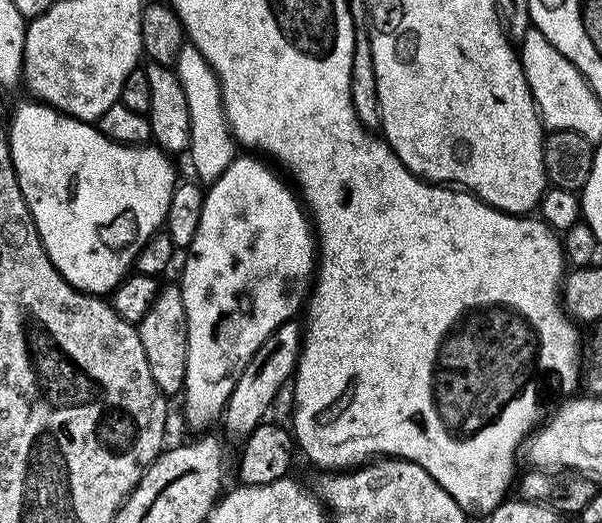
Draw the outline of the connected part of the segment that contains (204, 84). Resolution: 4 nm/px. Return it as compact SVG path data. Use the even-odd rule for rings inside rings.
M186 46L181 49L175 65L179 82L183 86L183 94L187 94L187 110L191 110L191 142L187 149L187 157L193 163L193 172L202 185L208 186L218 180L231 166L238 155L239 148L229 131L229 123L223 110L221 87L213 68L203 58L197 48Z

